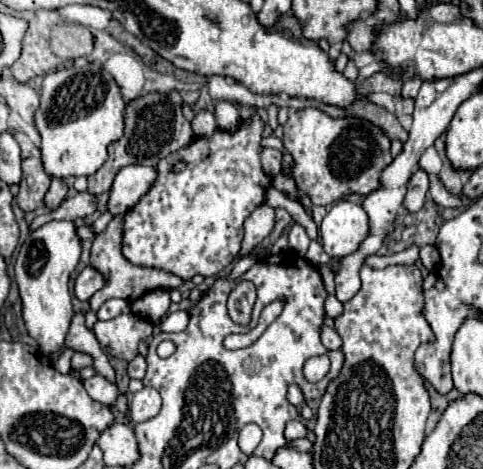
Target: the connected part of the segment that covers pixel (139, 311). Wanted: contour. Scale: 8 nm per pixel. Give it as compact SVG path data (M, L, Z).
M153 289L151 293L145 293L143 297L139 297L139 301L133 301L131 309L135 315L139 315L151 323L157 323L159 319L165 317L169 305L171 305L169 291L167 289Z

